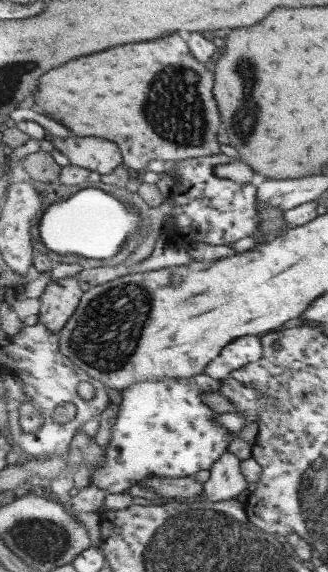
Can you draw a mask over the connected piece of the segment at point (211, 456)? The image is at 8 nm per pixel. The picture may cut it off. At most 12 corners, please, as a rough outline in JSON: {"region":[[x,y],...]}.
{"region":[[192,379],[119,392],[91,483],[192,477],[230,446]]}

